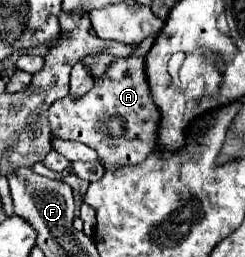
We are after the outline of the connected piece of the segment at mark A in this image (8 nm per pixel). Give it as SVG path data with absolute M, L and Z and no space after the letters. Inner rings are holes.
M129 55L115 57L105 73L95 79L91 91L81 97L67 95L57 99L47 109L47 121L51 129L51 137L71 139L93 147L99 153L99 159L107 171L113 171L123 165L135 165L145 161L153 149L157 147L157 131L159 131L159 107L155 105L147 73L145 73L145 57Z

